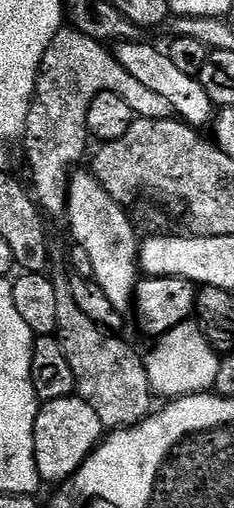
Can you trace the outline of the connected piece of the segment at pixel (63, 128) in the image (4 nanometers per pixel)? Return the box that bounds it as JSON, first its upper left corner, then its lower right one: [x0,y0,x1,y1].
[23,28,173,219]

